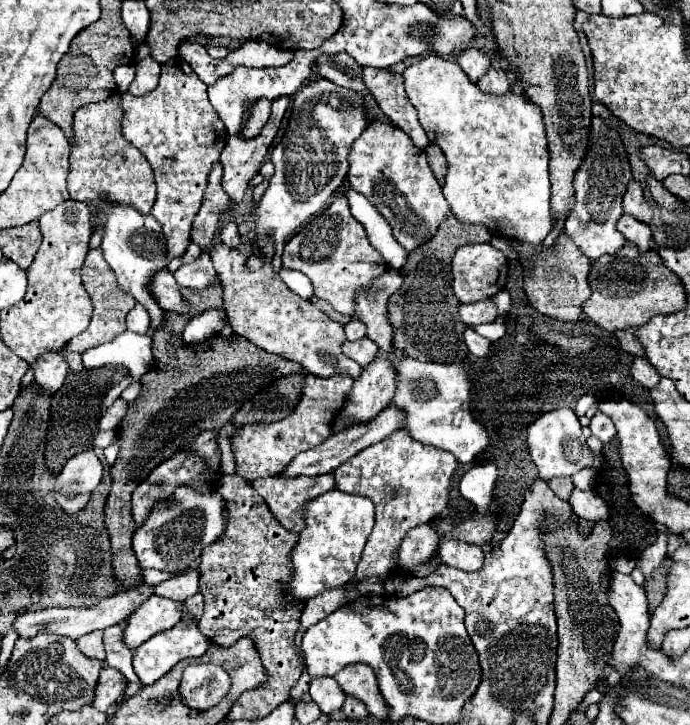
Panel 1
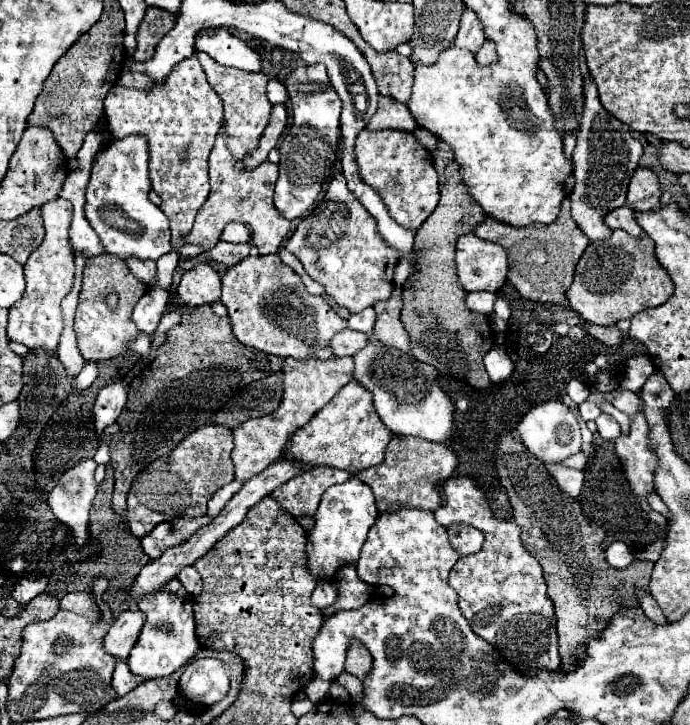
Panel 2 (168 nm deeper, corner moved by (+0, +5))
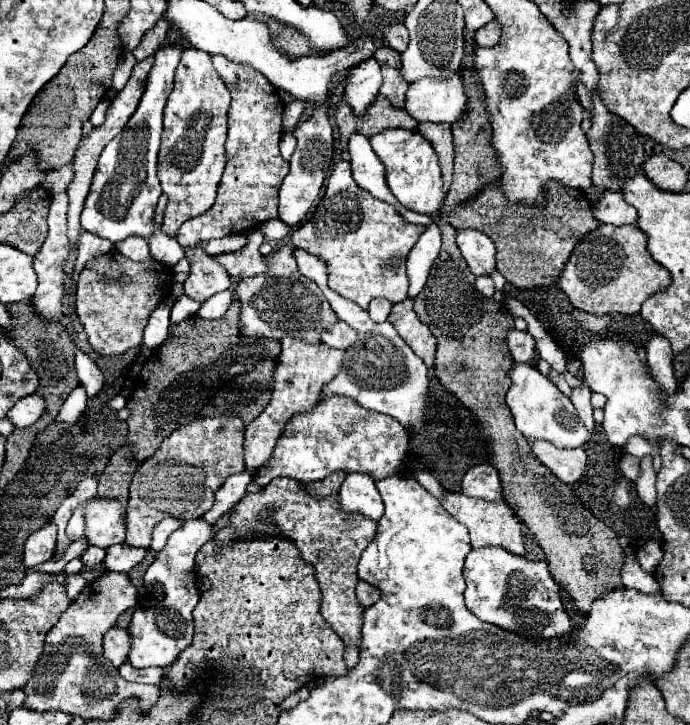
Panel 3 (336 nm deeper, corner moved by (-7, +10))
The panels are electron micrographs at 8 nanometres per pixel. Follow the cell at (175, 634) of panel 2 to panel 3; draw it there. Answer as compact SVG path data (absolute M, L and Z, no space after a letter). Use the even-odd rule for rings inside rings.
M203 518L185 520L183 528L175 530L169 536L165 548L155 554L155 562L145 572L145 590L147 594L155 596L155 604L147 608L137 608L129 624L131 650L127 662L133 668L169 668L177 660L177 656L191 644L195 634L191 612L199 602L195 554L211 538L211 524L207 524Z

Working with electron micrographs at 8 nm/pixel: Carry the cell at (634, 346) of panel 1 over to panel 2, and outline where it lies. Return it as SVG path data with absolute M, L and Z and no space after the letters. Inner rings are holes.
M586 325L588 333L592 337L596 337L598 341L606 343L606 345L620 345L622 343L622 331L616 327L616 325L610 325L610 327L602 327L602 325Z

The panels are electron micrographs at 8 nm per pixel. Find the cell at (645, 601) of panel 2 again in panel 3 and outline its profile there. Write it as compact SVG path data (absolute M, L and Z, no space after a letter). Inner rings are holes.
M625 548L625 564L621 568L621 580L623 580L623 586L635 588L645 594L653 594L659 590L659 584L653 578L653 574L647 574L645 570L641 570L633 548Z

